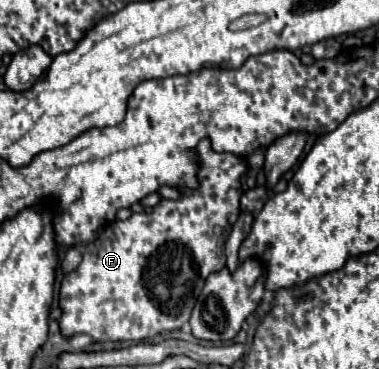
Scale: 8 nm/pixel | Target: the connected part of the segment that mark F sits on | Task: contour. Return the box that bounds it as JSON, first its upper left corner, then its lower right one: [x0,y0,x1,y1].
[58,140,246,342]

